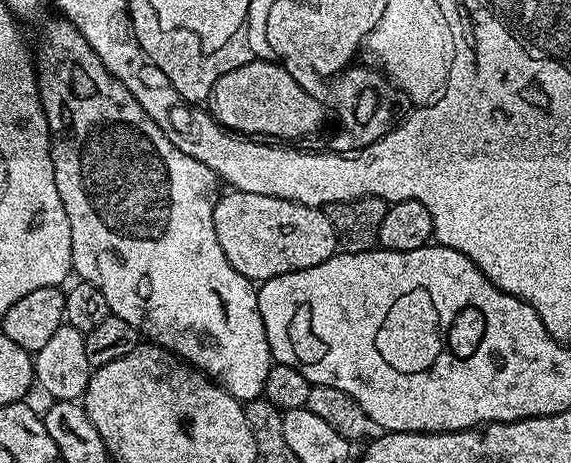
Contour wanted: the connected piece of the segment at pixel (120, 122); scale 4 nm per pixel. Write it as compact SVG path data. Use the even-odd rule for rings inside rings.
M56 18L57 20L49 20L45 24L45 29L41 32L41 49L35 52L35 67L37 70L37 91L41 94L41 108L45 112L47 118L47 126L53 145L51 146L51 158L53 159L53 169L55 170L55 186L59 190L59 198L63 202L63 210L67 210L67 222L71 222L71 258L73 259L73 272L76 273L84 283L94 284L99 290L103 290L103 298L107 298L107 306L112 315L123 318L123 322L131 322L131 326L142 337L148 338L152 343L159 344L163 348L169 349L170 352L180 356L186 364L193 365L199 372L204 372L206 376L215 384L220 384L221 388L227 393L235 397L236 400L242 402L247 400L258 399L265 391L265 383L267 382L267 374L269 367L275 361L269 354L269 343L267 342L267 330L263 326L263 318L259 314L259 302L257 301L257 288L254 281L246 278L243 274L239 274L239 270L235 270L231 266L231 262L227 262L227 254L223 254L223 246L219 246L219 242L215 238L215 218L213 211L215 210L215 202L219 195L219 181L217 175L207 166L203 166L203 162L195 162L195 158L191 158L191 154L183 154L183 150L179 150L177 144L171 142L171 138L167 138L167 134L163 134L163 130L159 130L159 126L155 126L155 122L151 122L151 114L147 114L147 110L143 110L143 106L139 106L139 102L135 102L135 94L131 94L131 90L127 90L127 86L123 86L123 82L118 80L106 70L103 62L99 58L99 54L95 54L95 50L91 50L91 46L83 38L83 34L79 34L79 30L70 20L64 18Z

